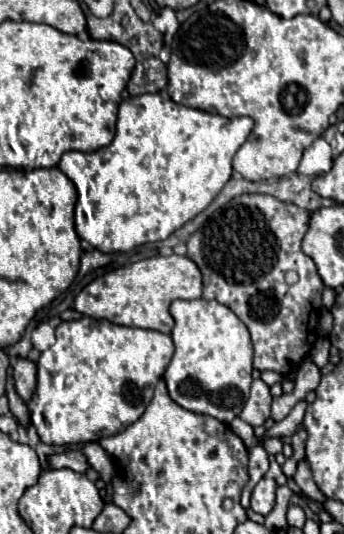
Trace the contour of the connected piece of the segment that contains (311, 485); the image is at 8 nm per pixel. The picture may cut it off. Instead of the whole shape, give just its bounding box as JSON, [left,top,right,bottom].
[293,459,326,504]

